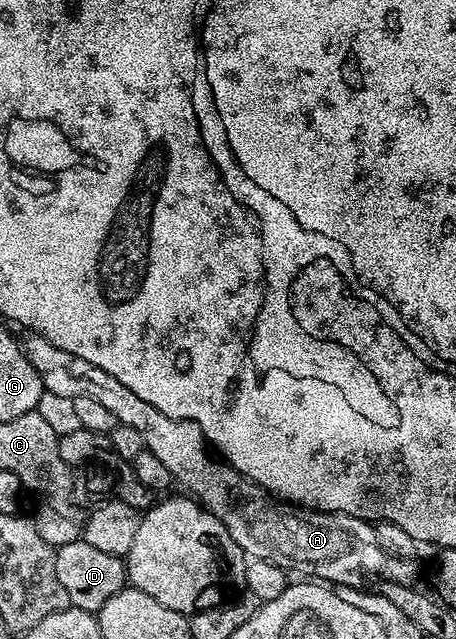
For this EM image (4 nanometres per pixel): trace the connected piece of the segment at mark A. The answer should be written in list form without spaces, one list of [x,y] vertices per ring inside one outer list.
[[[26,337],[29,338],[23,341],[25,354],[31,367],[39,371],[45,391],[72,398],[96,399],[103,403],[103,407],[107,407],[107,411],[111,411],[111,415],[115,415],[118,426],[133,427],[141,436],[144,448],[167,467],[172,480],[177,485],[181,484],[185,488],[182,490],[192,494],[216,520],[218,517],[222,527],[229,532],[230,539],[243,552],[250,553],[250,558],[270,561],[286,571],[298,569],[301,573],[310,573],[313,576],[310,578],[325,583],[349,583],[357,579],[353,577],[361,576],[382,577],[400,587],[414,584],[414,562],[388,557],[379,547],[370,522],[360,517],[320,511],[296,513],[293,510],[296,508],[278,503],[260,485],[244,477],[232,465],[218,460],[194,421],[177,421],[163,415],[163,411],[139,399],[135,391],[123,387],[119,379],[111,379],[107,371],[99,371],[99,367],[87,363],[87,359],[79,359],[79,355],[71,355],[71,351],[63,351],[63,347],[55,347],[55,343],[47,343],[45,337]]]

